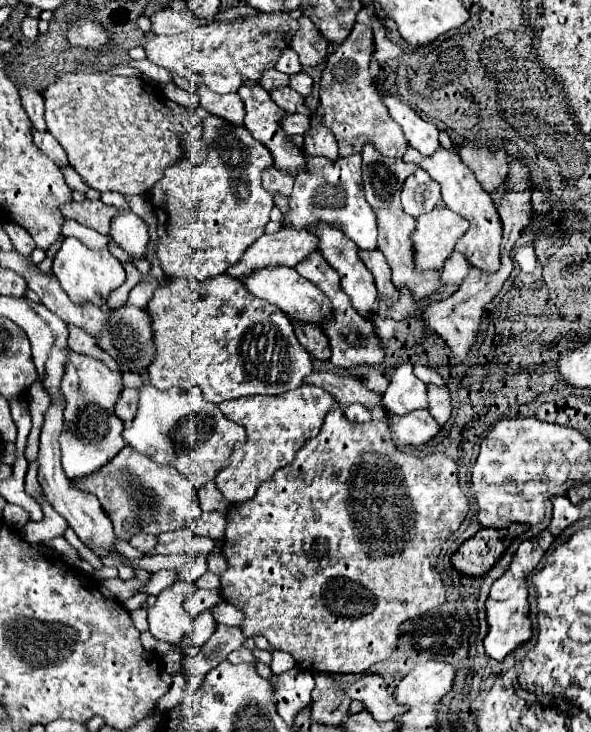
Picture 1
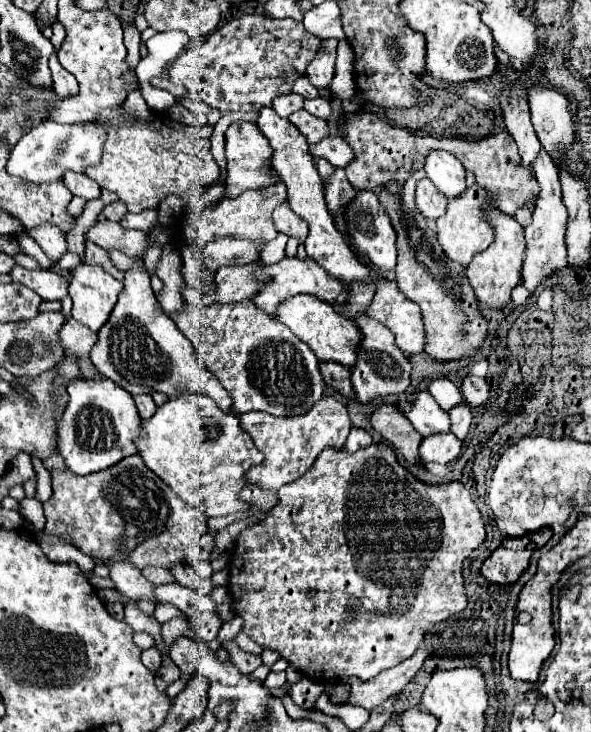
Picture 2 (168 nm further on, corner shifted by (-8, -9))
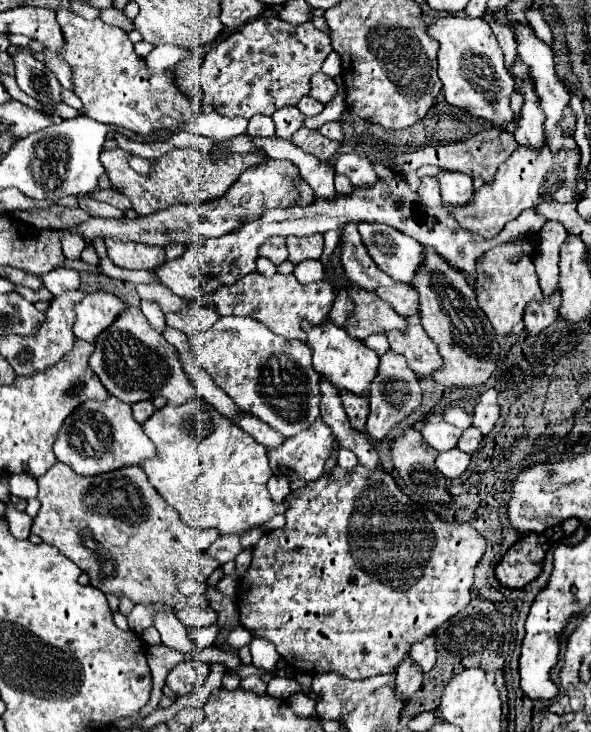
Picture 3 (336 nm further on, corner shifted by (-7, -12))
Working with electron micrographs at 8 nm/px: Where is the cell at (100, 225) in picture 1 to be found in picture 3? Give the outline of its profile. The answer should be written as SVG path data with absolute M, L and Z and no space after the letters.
M105 240L109 260L125 270L155 270L165 262L163 248L151 248L147 244L119 244Z

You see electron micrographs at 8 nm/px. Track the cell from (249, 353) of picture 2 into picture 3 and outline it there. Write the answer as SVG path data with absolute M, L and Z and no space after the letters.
M225 316L207 332L189 338L195 362L211 376L239 410L257 416L291 438L307 430L319 416L319 374L311 366L311 350L297 340L283 340L251 318Z

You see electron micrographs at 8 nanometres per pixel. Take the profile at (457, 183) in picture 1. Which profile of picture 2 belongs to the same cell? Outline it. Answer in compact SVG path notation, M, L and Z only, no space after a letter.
M488 205L484 211L488 217L488 223L494 229L494 241L490 243L490 247L486 251L478 253L470 261L470 265L466 267L466 275L470 279L470 285L472 285L478 301L486 303L490 309L498 309L508 303L512 289L520 281L520 265L522 265L522 257L524 257L524 229L514 217L508 217L506 213L498 211L492 205Z

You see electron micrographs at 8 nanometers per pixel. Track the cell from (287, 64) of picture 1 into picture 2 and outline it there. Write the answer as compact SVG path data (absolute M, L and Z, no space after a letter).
M302 75L302 77L298 77L298 79L296 79L296 83L294 83L294 93L300 93L300 95L302 95L302 97L306 97L306 99L318 97L318 89L310 85L310 81L308 81L308 77L306 77L306 75Z

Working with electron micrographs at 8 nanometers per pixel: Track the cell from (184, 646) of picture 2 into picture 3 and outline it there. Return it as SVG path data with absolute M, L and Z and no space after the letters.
M187 660L177 664L169 676L167 676L167 686L177 694L177 696L189 696L197 688L201 688L209 676L211 668L209 664L201 660Z

